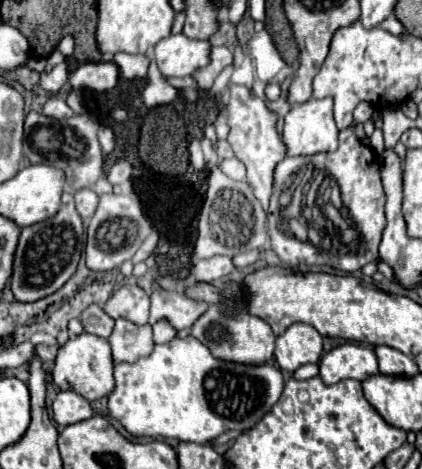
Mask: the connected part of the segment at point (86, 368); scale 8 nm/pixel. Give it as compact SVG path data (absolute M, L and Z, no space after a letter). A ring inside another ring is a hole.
M82 332L76 338L70 338L56 356L56 364L52 370L54 384L60 390L72 390L80 396L84 396L88 402L106 398L112 394L116 380L114 380L114 360L112 360L112 350L110 344L104 338L92 336L88 332Z

